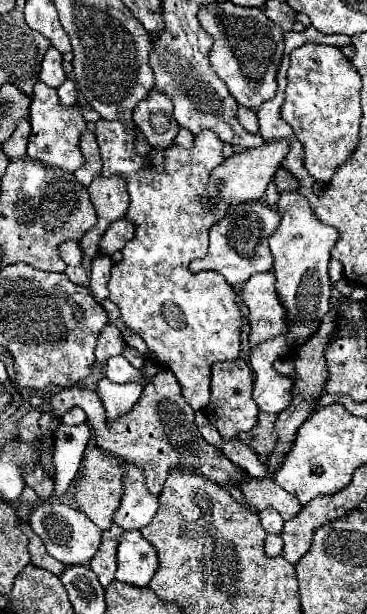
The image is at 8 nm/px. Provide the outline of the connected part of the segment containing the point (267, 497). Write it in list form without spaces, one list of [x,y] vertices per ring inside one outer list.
[[[247,478],[247,482],[239,484],[239,488],[253,512],[275,508],[283,520],[289,520],[301,510],[301,504],[295,502],[295,496],[285,492],[273,478]]]

